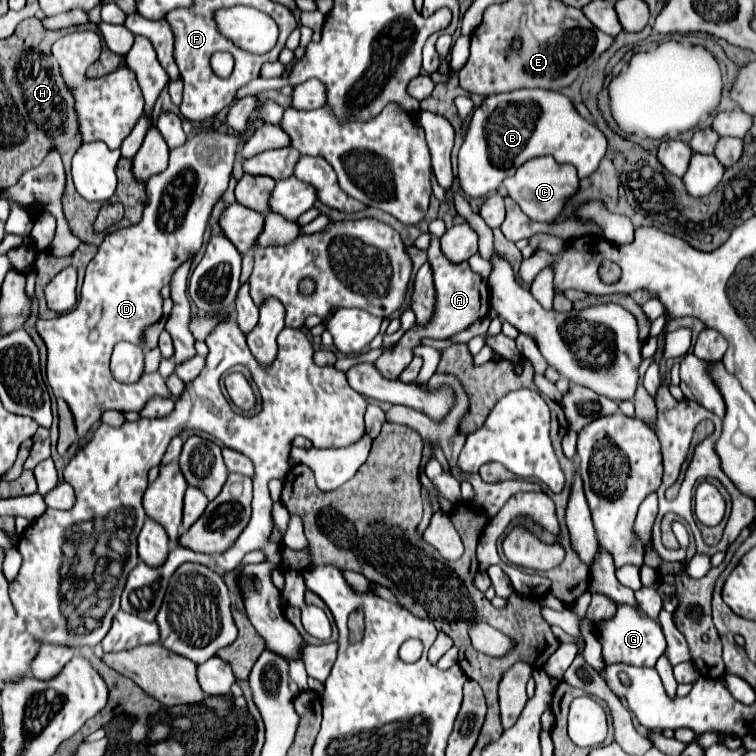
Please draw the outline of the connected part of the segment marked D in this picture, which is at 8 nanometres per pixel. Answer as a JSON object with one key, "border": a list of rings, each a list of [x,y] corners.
{"border":[[[204,130],[196,136],[190,136],[186,144],[170,152],[170,164],[164,172],[152,176],[146,184],[148,202],[144,208],[142,220],[132,228],[120,228],[116,232],[106,234],[104,242],[100,244],[96,256],[86,266],[84,284],[80,292],[80,300],[74,310],[62,314],[54,320],[38,320],[36,328],[48,346],[48,382],[54,390],[54,396],[64,398],[74,414],[78,438],[84,438],[94,422],[100,422],[100,412],[104,410],[124,410],[124,406],[136,406],[136,412],[152,398],[162,396],[170,398],[165,379],[156,371],[145,374],[134,384],[116,382],[110,374],[110,354],[116,342],[132,342],[140,346],[140,334],[146,326],[154,324],[162,316],[162,296],[160,290],[170,284],[172,272],[188,260],[188,256],[196,254],[202,246],[202,236],[206,230],[206,222],[214,204],[222,198],[224,190],[228,188],[232,164],[240,146],[240,136],[222,134],[218,130]]]}

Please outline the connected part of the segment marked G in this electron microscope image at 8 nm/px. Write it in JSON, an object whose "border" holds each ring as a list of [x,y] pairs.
{"border":[[[616,602],[614,616],[594,624],[594,632],[596,632],[598,642],[602,644],[602,658],[606,664],[624,662],[624,664],[632,664],[632,666],[652,668],[666,648],[664,634],[662,634],[658,620],[644,616],[636,606],[630,606],[630,604]]]}

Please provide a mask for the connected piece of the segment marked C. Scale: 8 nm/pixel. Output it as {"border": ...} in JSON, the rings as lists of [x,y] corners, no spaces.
{"border":[[[540,156],[524,162],[514,176],[504,180],[504,188],[508,196],[522,208],[522,212],[536,222],[556,222],[556,218],[564,212],[566,202],[578,192],[580,178],[572,164],[556,164],[552,156]]]}

